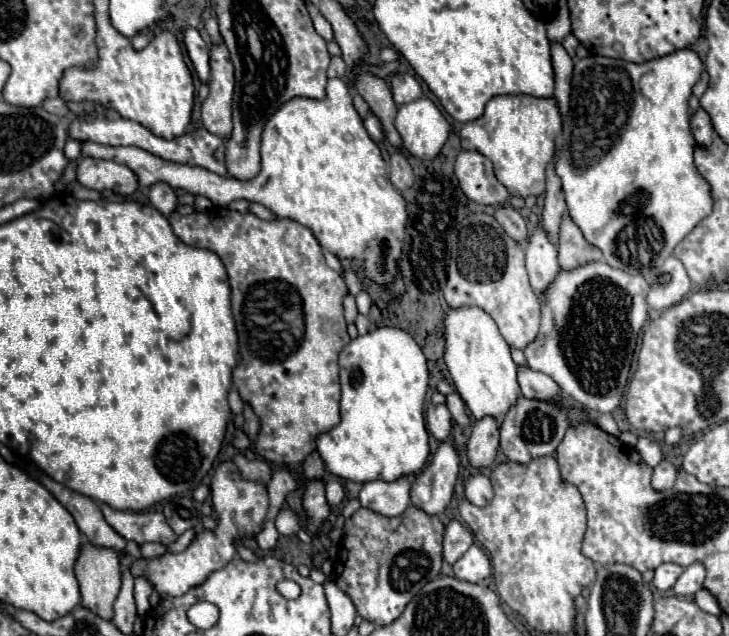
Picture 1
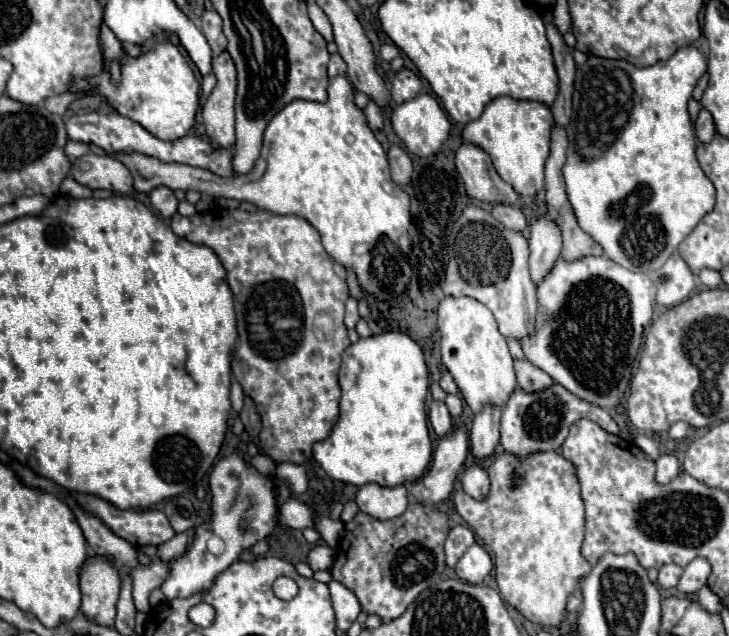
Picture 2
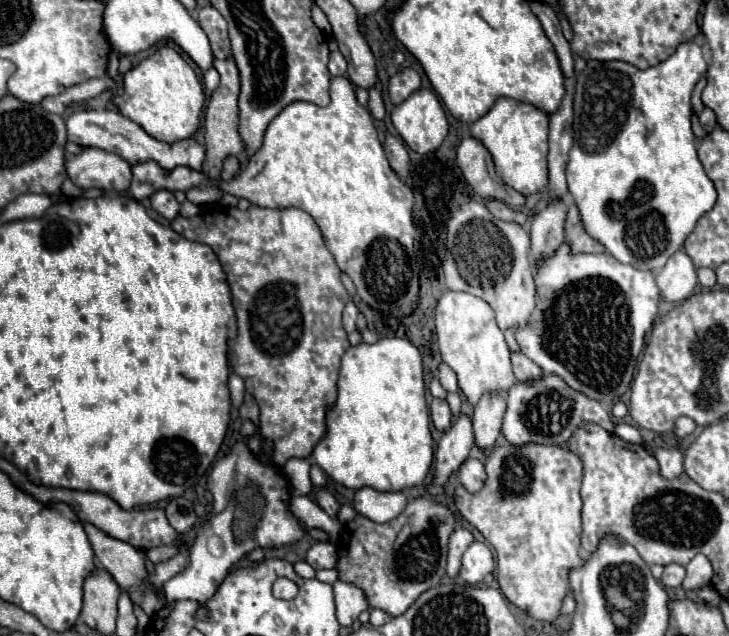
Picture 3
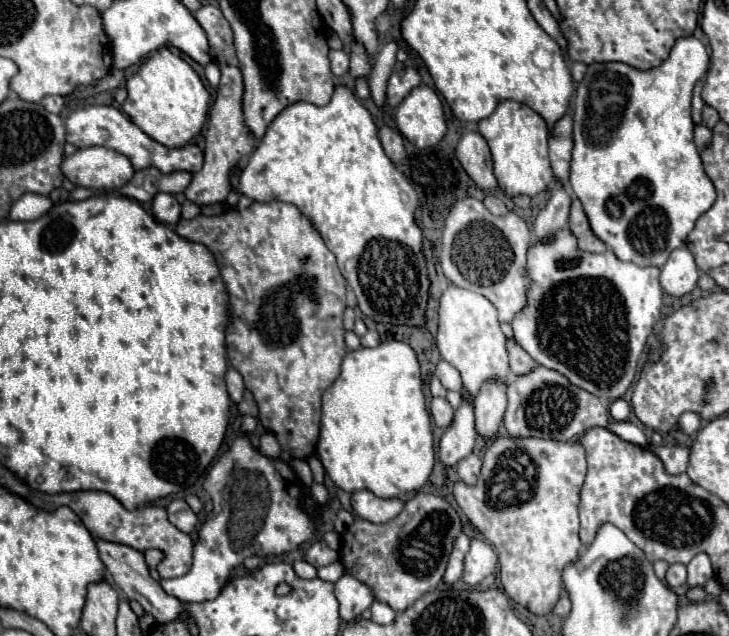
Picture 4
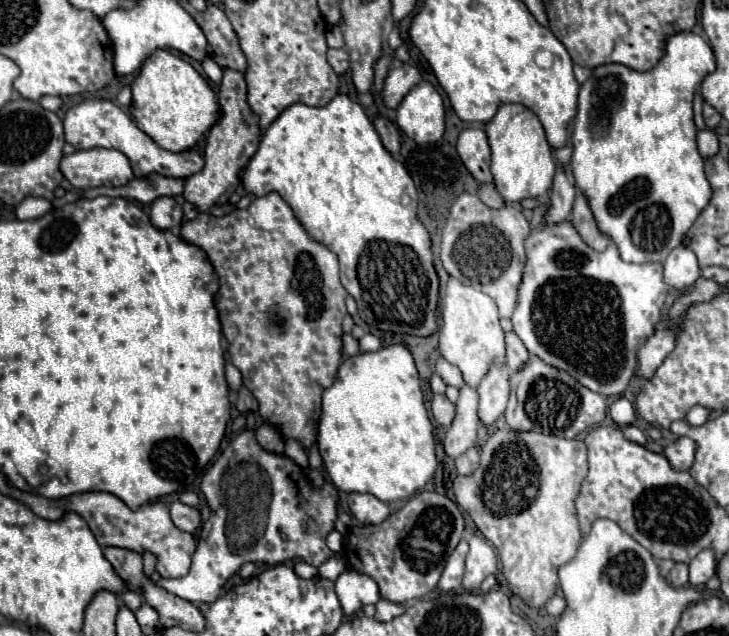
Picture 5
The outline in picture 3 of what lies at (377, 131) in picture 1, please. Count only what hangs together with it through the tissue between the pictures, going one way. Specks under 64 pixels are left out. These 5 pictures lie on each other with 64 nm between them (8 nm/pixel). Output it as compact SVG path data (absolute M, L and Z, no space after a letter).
M378 82L372 90L370 90L370 100L368 100L368 112L372 114L374 120L382 120L384 118L384 104L382 104L382 84Z

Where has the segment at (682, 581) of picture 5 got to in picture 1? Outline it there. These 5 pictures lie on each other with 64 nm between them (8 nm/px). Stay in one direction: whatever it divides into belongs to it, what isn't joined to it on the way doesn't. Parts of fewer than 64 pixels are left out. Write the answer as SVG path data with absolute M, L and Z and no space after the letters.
M666 562L666 564L660 564L656 570L654 570L654 580L652 584L658 588L658 590L668 590L674 586L674 582L678 580L680 572L684 572L682 566L678 564L672 564L672 562Z

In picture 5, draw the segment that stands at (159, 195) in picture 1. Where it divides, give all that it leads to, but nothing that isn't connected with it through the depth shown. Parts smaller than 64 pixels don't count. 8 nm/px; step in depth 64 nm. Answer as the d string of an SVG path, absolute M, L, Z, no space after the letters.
M160 196L160 200L152 202L152 212L150 212L152 224L162 230L178 228L182 224L182 208L176 204L174 198L170 196Z

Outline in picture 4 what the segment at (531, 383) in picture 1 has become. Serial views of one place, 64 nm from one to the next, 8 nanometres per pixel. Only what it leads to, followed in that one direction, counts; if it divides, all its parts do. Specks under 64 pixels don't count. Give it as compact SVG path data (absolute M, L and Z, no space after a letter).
M508 340L508 354L510 354L510 370L518 376L524 376L536 368L536 362L512 340Z

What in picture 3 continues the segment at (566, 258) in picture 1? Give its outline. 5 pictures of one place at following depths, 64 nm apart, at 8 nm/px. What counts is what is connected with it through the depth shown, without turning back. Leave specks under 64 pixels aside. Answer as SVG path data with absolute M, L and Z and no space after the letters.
M566 196L564 202L566 202L566 208L568 208L564 234L566 234L566 240L568 240L570 248L572 248L572 252L576 252L576 254L582 254L582 252L600 254L600 252L604 252L604 246L598 240L594 240L592 236L586 234L586 230L582 226L582 220L580 220L580 214L578 214L578 208L572 202L572 198Z

